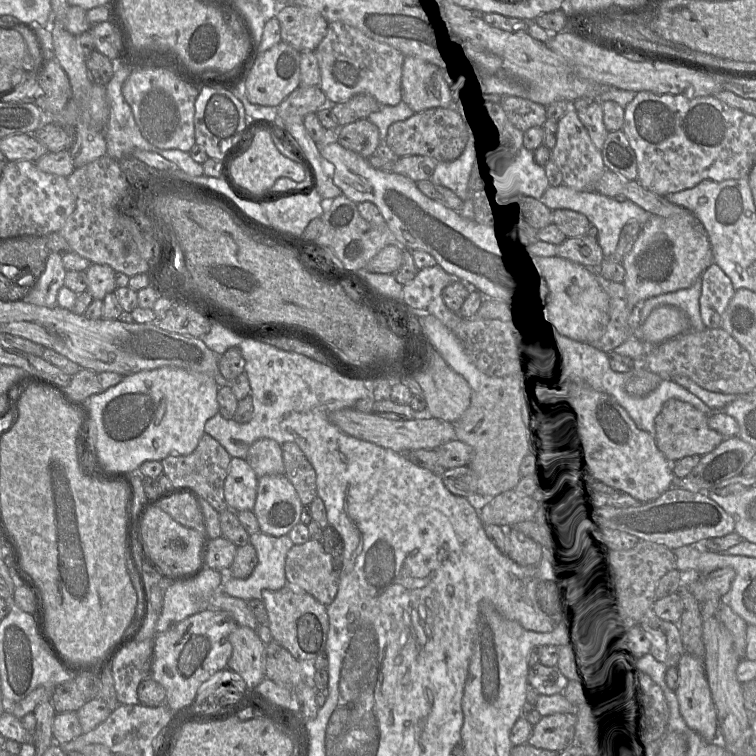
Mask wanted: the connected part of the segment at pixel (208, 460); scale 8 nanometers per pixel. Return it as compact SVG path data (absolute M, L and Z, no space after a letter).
M204 433L196 449L189 455L168 456L161 461L163 474L171 481L173 487L184 487L194 491L207 501L217 512L228 508L224 496L224 483L228 474L231 456L212 436Z

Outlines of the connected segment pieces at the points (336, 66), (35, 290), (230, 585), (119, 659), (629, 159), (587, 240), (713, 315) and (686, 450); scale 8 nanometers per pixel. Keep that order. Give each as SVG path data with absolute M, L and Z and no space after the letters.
M335 21L328 23L327 34L314 52L320 67L321 81L319 87L331 104L348 101L358 94L370 94L381 105L386 106L395 106L402 101L401 79L405 56L390 45L368 37L355 27Z
M49 252L44 271L23 300L48 308L57 306L57 294L59 289L64 286L65 274L62 255L57 252Z
M262 532L250 535L249 542L258 557L253 572L243 579L224 575L224 583L221 585L224 593L245 601L261 599L263 590L278 591L287 585L285 560L294 545L288 535L275 537Z
M146 639L129 644L112 661L112 675L119 704L139 703L138 686L151 676L153 654L154 639Z
M622 129L608 132L601 153L607 170L611 170L628 180L637 180L636 156Z
M586 235L574 238L566 237L562 243L557 245L556 256L590 269L597 269L604 258L597 239Z
M715 263L701 275L702 291L700 296L701 319L707 329L721 328L723 314L735 289L731 279Z
M669 399L663 404L654 421L654 438L657 448L670 463L686 456L703 456L723 441L724 437L709 427L707 417L691 404L677 399Z

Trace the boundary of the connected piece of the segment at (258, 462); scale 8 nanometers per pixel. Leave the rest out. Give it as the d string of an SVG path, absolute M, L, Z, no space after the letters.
M261 438L252 443L245 460L258 478L284 474L281 445L271 438Z

